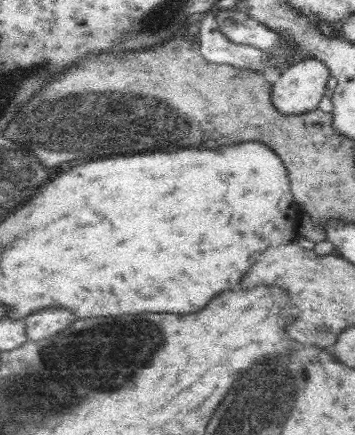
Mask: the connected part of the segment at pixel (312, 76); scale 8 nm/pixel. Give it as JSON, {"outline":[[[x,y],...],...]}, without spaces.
{"outline":[[[305,59],[286,66],[272,85],[273,106],[283,114],[299,115],[319,106],[331,73],[319,59]]]}

